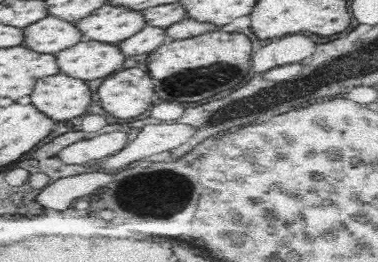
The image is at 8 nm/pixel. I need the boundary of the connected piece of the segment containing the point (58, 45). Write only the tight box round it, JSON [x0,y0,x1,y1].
[22,16,84,55]

